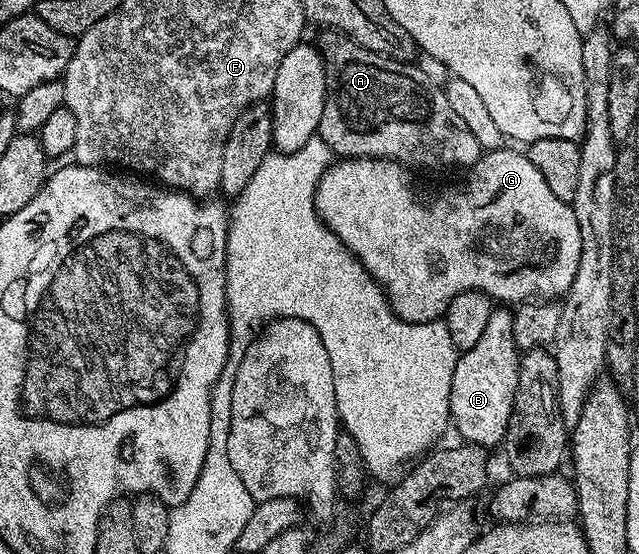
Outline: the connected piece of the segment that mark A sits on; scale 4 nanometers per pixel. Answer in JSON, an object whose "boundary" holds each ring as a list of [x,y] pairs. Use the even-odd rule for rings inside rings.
{"boundary":[[[326,30],[321,33],[322,44],[320,43],[320,51],[322,61],[326,67],[326,101],[324,102],[324,114],[320,118],[320,126],[318,127],[317,136],[330,147],[331,153],[338,158],[349,158],[352,156],[375,156],[381,160],[395,160],[397,164],[405,164],[411,170],[419,170],[418,168],[462,168],[469,169],[471,164],[478,161],[478,157],[482,155],[483,149],[480,142],[476,142],[472,130],[468,130],[468,126],[464,126],[464,122],[460,118],[460,114],[456,114],[456,110],[452,110],[452,105],[448,102],[445,91],[440,90],[434,84],[430,84],[430,76],[422,68],[417,68],[417,63],[403,62],[393,60],[387,56],[376,54],[367,48],[361,48],[354,40],[348,36],[342,35],[340,32]]]}

